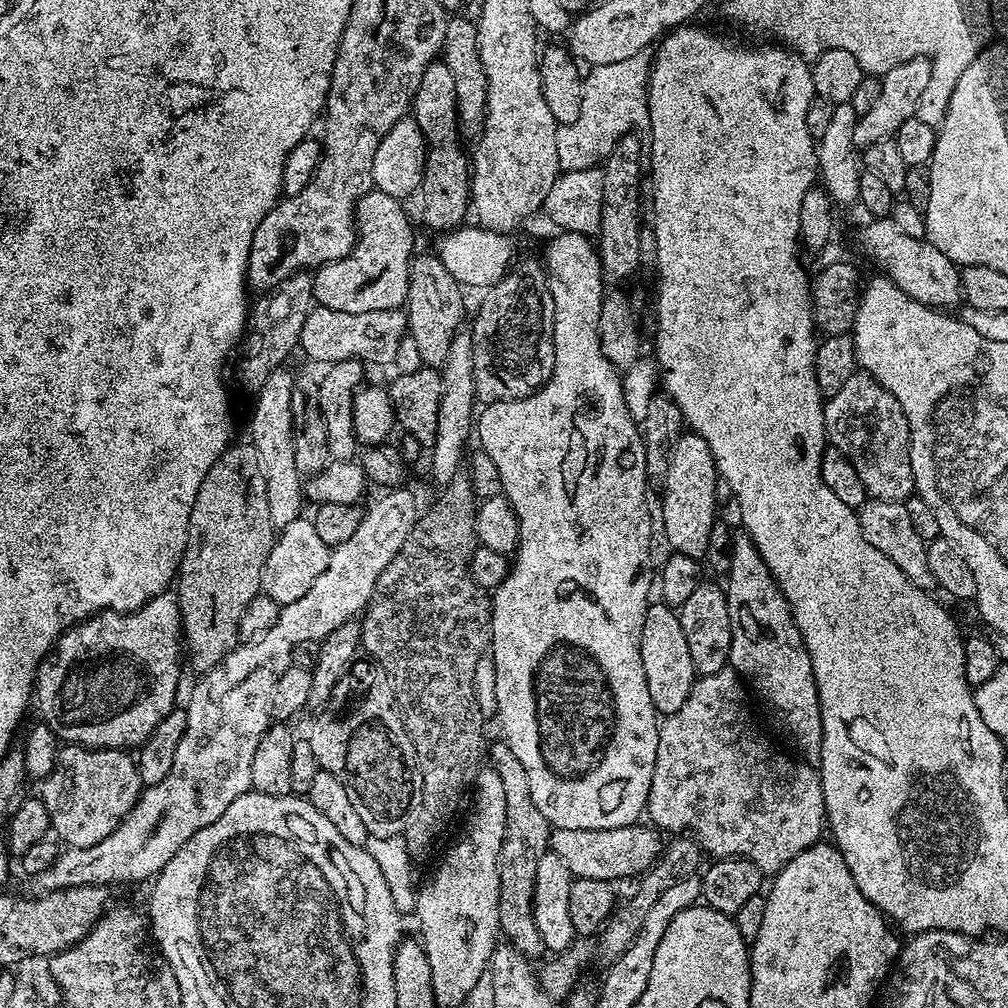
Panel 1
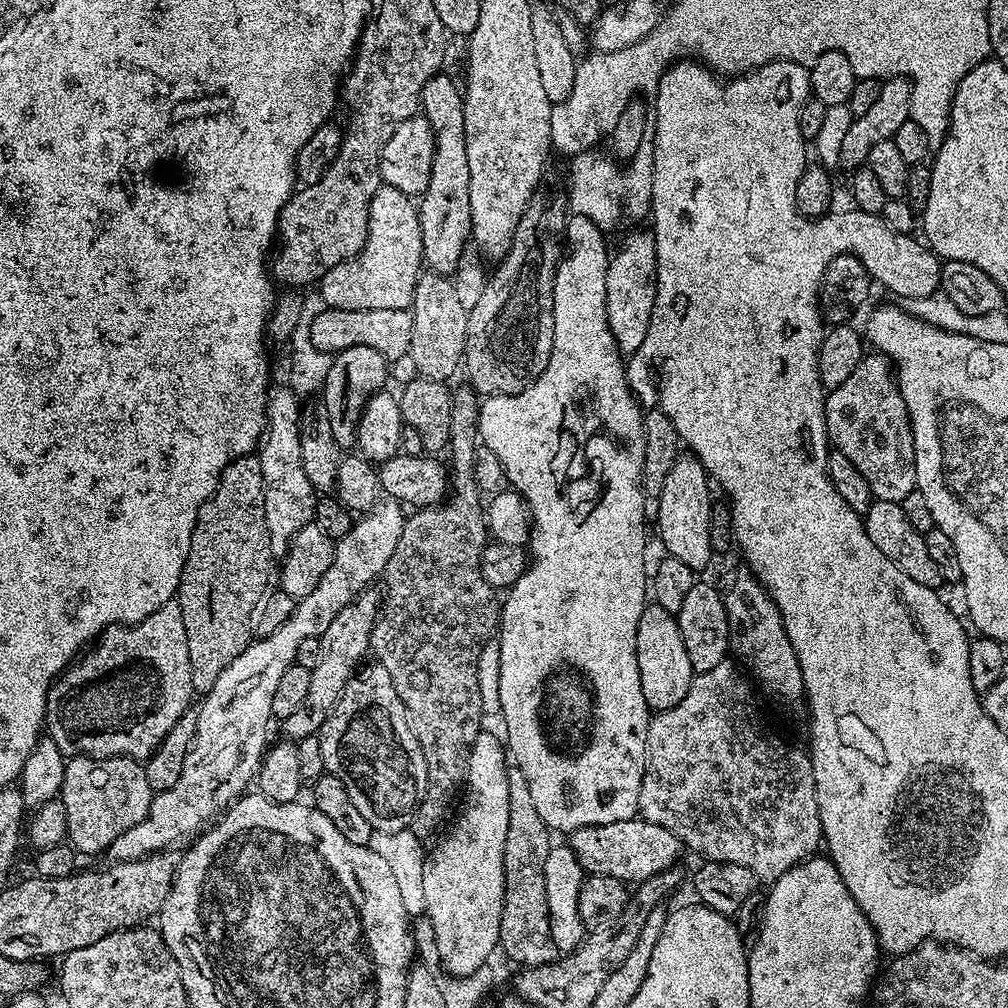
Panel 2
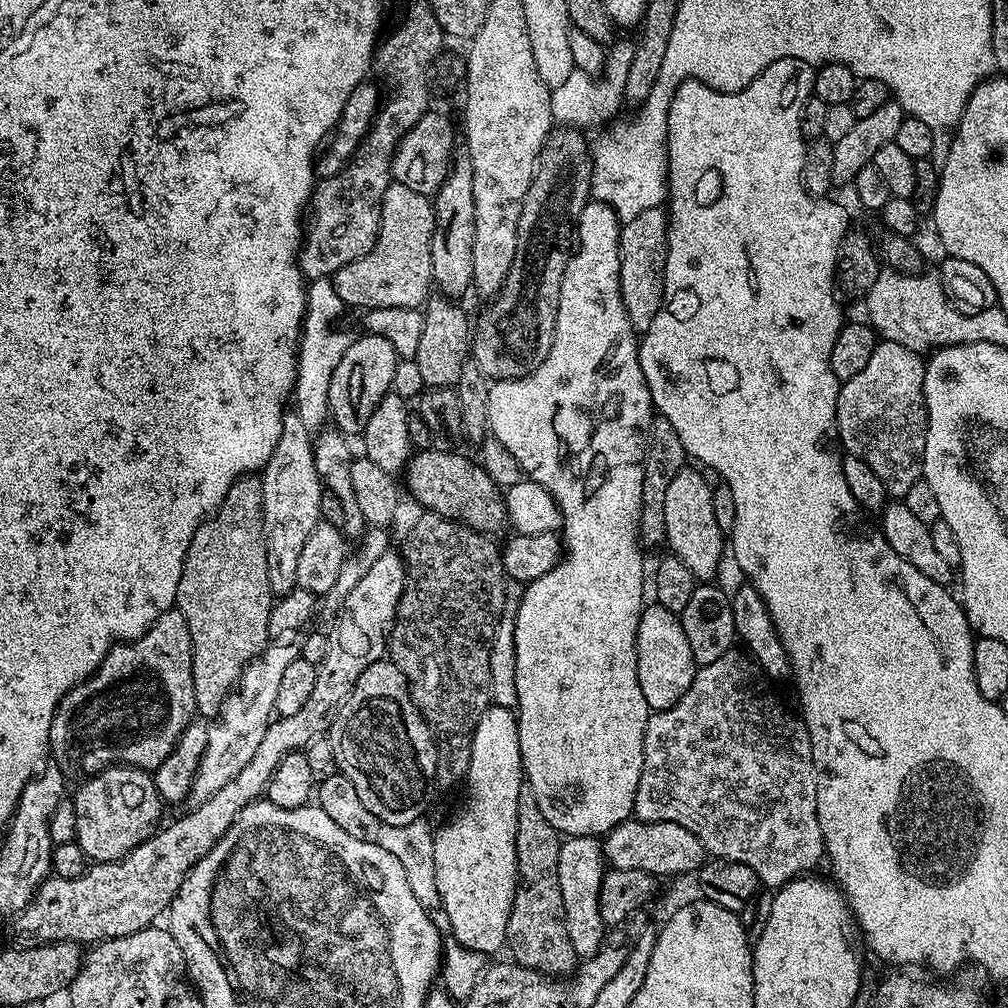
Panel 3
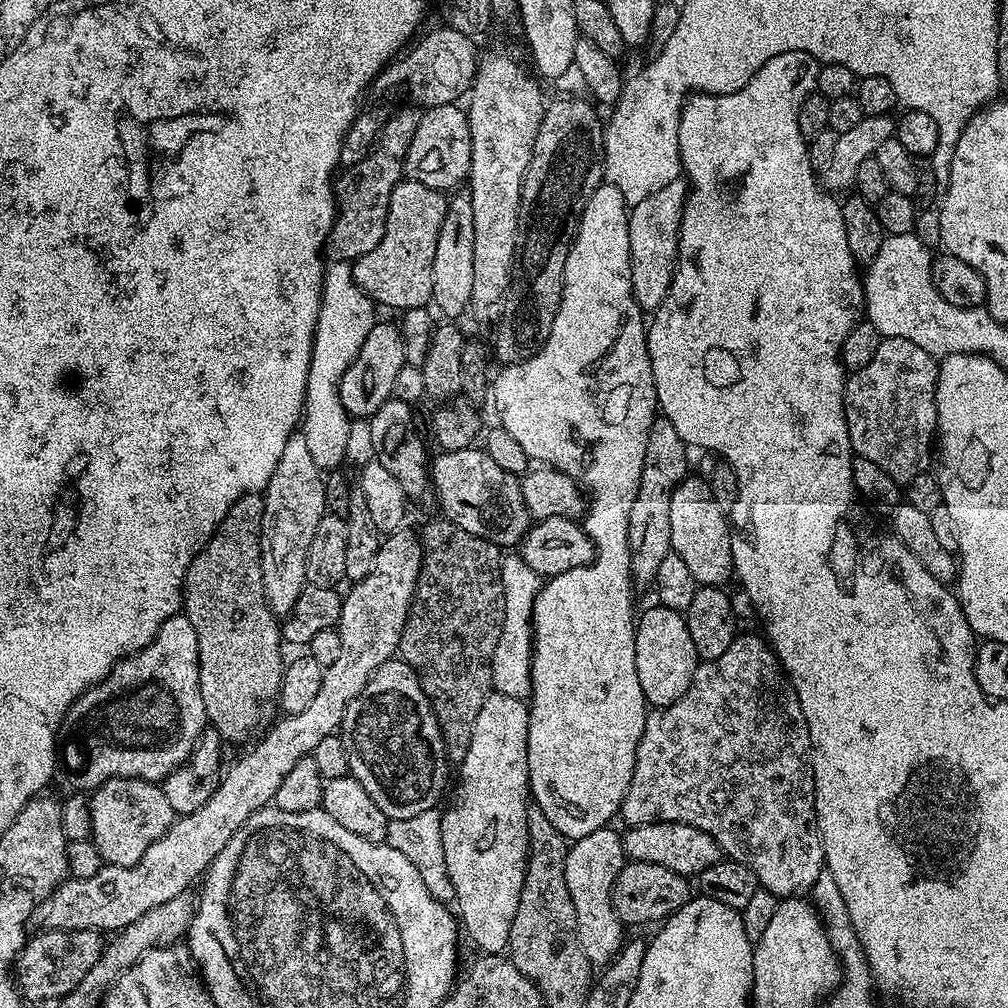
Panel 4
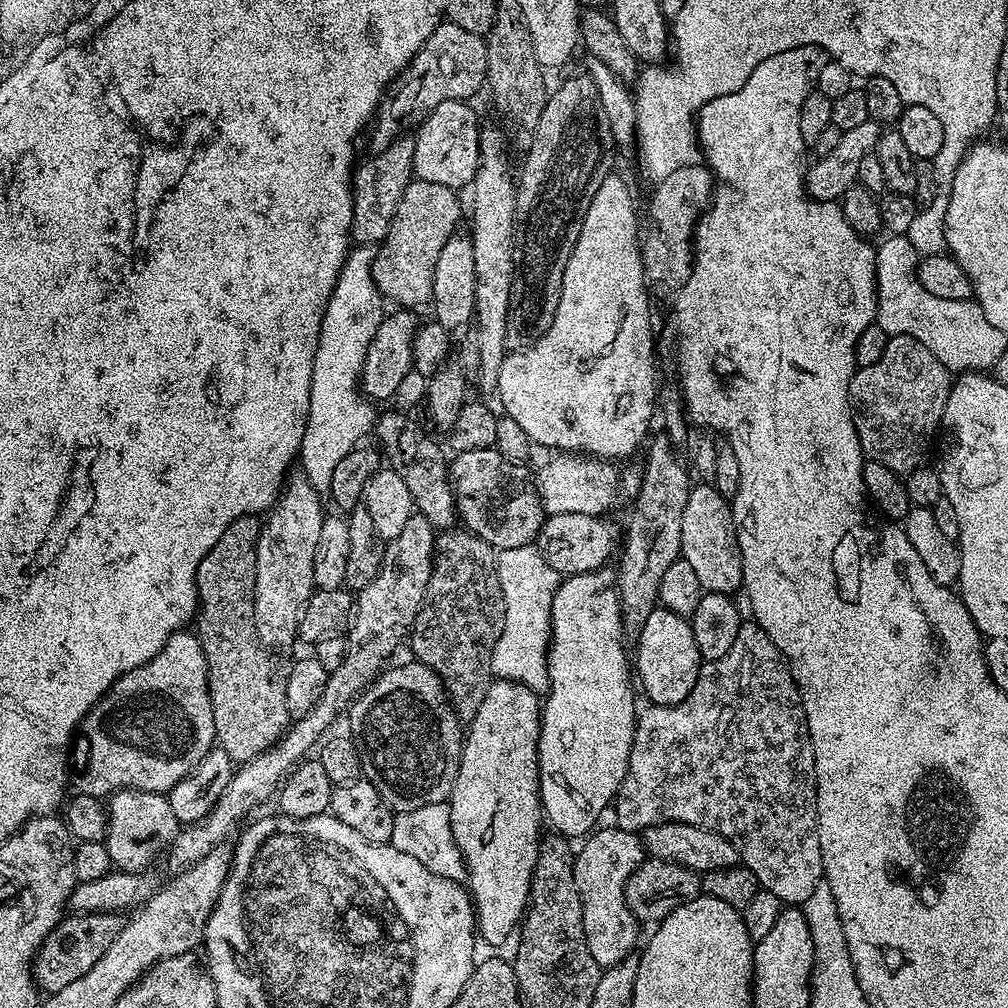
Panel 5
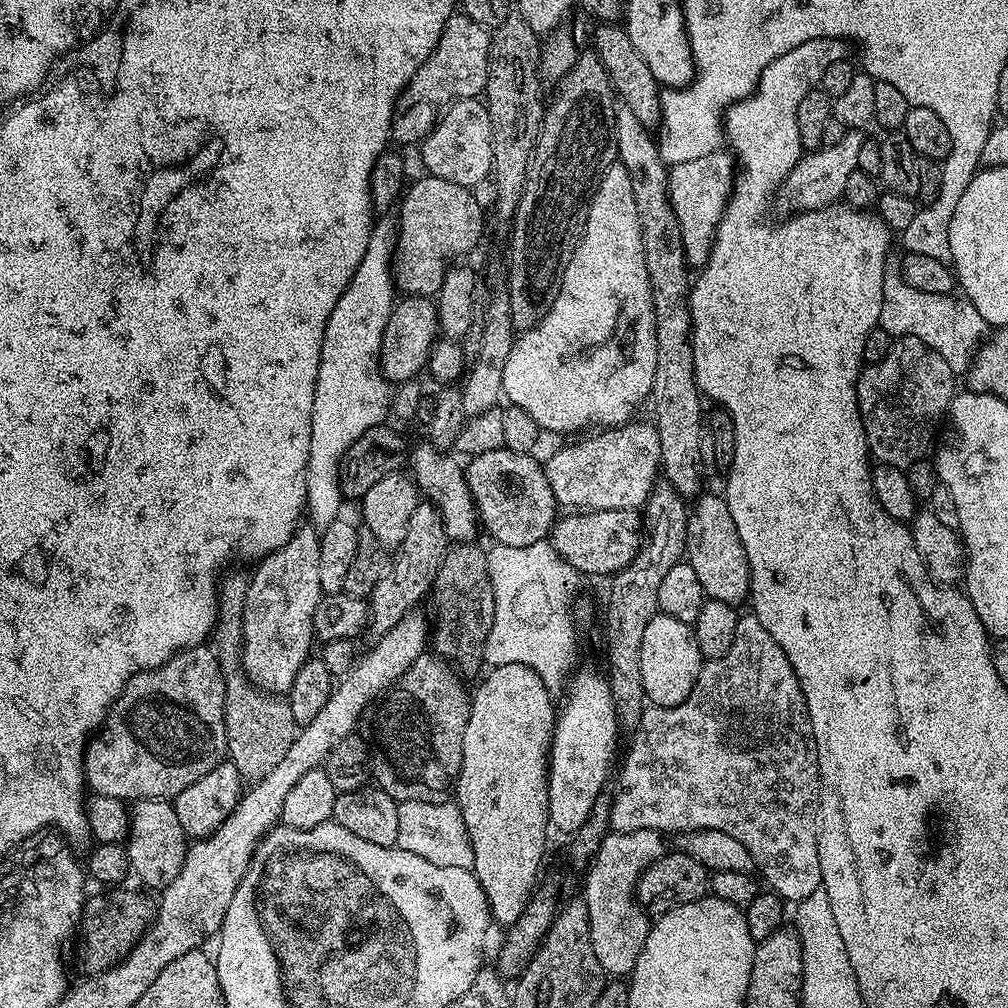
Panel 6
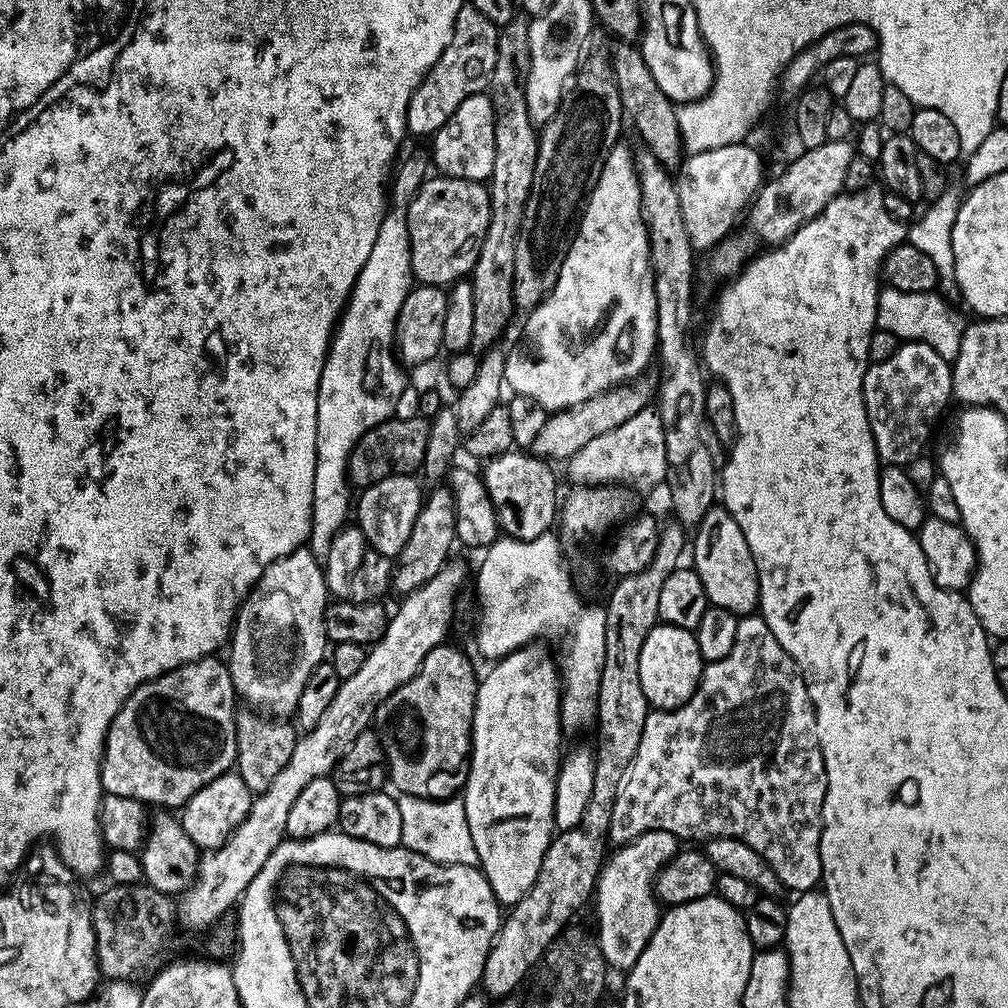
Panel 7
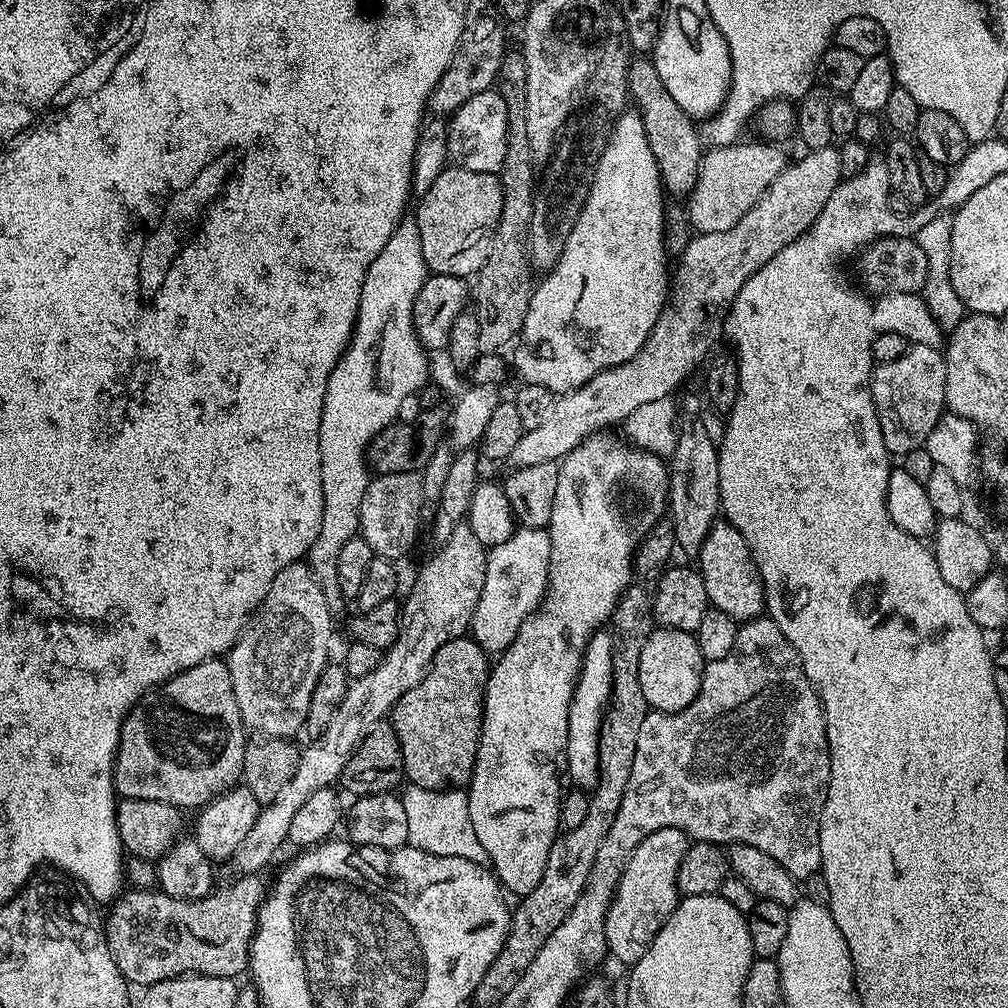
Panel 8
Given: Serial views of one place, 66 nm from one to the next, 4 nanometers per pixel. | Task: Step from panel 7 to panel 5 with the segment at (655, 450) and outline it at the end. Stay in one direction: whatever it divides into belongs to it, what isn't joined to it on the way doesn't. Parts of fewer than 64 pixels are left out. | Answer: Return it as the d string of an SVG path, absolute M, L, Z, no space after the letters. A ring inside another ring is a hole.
M556 454L535 473L536 492L548 516L590 514L604 516L620 500L620 476L611 463L584 454Z

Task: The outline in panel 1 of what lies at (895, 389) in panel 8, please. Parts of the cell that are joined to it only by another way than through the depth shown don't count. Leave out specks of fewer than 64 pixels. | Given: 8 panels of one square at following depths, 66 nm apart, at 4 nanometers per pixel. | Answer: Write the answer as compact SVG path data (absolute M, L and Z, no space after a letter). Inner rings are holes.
M857 370L842 386L842 390L838 390L838 394L827 397L824 405L824 434L827 443L842 450L850 466L858 470L858 478L862 478L862 486L871 499L903 502L915 493L908 419L894 396L869 372Z

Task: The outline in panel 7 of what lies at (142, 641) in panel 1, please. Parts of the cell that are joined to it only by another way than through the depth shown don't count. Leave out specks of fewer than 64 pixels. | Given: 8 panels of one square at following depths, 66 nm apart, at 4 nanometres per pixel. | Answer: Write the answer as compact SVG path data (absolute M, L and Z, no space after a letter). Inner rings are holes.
M215 655L203 656L200 660L178 666L174 670L170 670L166 674L162 674L153 680L148 680L142 686L138 686L134 690L134 694L130 694L130 698L126 698L122 710L118 710L114 722L110 722L108 737L104 739L104 757L100 763L100 781L107 795L117 796L118 798L134 798L135 800L141 800L146 806L157 804L155 807L160 810L180 810L183 809L184 803L190 797L198 794L198 790L202 790L202 786L206 786L206 782L214 782L214 778L233 771L236 763L236 713L238 711L238 697L234 682L230 678L230 670L227 663L223 659L216 659L220 658L217 658Z

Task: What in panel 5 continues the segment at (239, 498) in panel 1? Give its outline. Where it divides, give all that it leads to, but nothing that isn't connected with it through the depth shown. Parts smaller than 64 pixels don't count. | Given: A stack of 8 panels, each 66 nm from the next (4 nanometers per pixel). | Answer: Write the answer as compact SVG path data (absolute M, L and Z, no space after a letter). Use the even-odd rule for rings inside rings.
M249 514L238 518L228 527L226 534L202 558L196 571L196 595L198 607L194 617L194 631L200 637L200 645L208 663L208 689L210 706L214 710L216 744L237 764L247 764L258 758L270 746L274 746L288 729L290 717L286 710L286 686L284 676L276 673L273 653L262 643L256 631L254 618L254 578L256 577L256 539L260 536L262 520Z

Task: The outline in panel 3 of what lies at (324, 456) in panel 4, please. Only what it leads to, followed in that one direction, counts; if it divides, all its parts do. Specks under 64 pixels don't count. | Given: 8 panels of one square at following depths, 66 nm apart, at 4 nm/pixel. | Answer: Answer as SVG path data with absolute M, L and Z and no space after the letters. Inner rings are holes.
M331 279L313 280L307 285L307 289L308 309L304 311L304 329L300 331L300 352L296 356L294 411L298 418L302 418L306 430L316 434L325 427L324 423L329 423L330 378L334 378L334 370L338 367L338 362L342 362L342 354L346 354L350 336L335 328L336 319L346 312L346 306L342 298L338 298L338 290L332 285Z

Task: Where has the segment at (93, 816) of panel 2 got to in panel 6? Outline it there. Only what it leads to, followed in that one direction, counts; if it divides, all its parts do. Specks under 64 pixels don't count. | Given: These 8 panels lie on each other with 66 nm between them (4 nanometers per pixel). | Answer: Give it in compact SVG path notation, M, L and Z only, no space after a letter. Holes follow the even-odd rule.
M137 800L131 805L128 818L128 835L126 849L128 851L128 867L133 877L137 876L144 884L155 890L163 890L182 870L182 862L188 853L189 837L184 835L182 822L178 822L176 805L170 800Z

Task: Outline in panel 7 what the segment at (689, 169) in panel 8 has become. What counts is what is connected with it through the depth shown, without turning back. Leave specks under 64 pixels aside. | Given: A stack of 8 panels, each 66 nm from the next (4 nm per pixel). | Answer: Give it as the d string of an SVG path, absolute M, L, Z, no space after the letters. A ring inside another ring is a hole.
M620 42L611 49L612 67L614 78L618 82L618 94L622 98L627 119L632 119L636 132L644 142L643 147L664 168L669 170L679 169L686 156L686 149L682 142L682 134L678 130L678 118L676 117L677 105L672 103L666 94L654 82L654 74L646 66L646 58L642 58L639 47L632 42Z

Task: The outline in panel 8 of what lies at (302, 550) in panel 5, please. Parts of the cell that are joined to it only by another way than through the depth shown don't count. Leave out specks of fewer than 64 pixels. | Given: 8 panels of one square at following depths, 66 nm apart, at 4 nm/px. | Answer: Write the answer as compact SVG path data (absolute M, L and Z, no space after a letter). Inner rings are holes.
M307 563L286 566L286 570L270 582L270 590L266 590L263 602L252 613L232 651L226 656L234 698L249 733L257 732L260 738L292 738L296 731L304 728L310 697L314 695L314 682L318 682L318 674L322 674L324 665L330 660L328 639L332 636L332 616L334 612L328 606L326 594Z

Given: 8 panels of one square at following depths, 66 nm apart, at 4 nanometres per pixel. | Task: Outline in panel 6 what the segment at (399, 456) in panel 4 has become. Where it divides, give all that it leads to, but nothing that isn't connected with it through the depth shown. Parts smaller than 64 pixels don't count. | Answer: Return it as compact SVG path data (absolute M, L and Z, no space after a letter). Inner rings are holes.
M431 442L423 443L417 448L415 445L410 452L410 475L416 482L419 495L427 503L434 504L440 511L449 541L458 544L475 541L477 539L476 528L478 532L478 517L476 503L472 501L472 495L468 489L465 465L459 464L455 460L455 458L457 459L455 455L435 448Z

